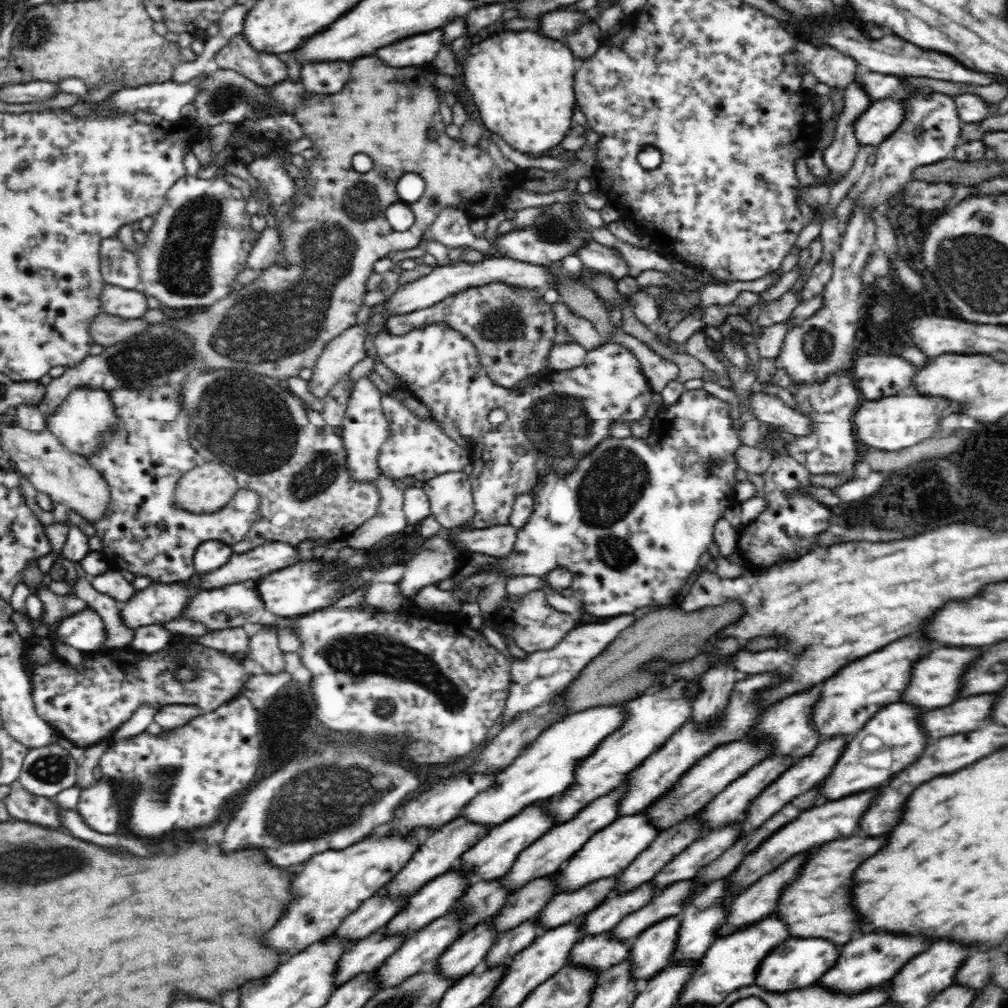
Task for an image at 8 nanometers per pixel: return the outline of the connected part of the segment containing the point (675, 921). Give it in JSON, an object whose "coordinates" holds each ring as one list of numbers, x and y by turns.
{"coordinates":[[672,916,650,925,631,942,628,961,633,964,633,976,647,982,670,965,677,946,681,919]]}

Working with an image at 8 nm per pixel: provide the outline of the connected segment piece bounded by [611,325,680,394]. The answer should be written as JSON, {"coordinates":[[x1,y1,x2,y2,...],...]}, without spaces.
{"coordinates":[[618,325,611,341,623,345,633,353,633,356,640,362,646,380,655,393,661,394,670,381,678,379,680,372,678,365,672,361,663,360,645,342,626,334]]}

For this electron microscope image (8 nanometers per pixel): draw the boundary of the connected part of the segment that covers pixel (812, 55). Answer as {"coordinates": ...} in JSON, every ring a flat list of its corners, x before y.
{"coordinates":[[805,41,795,44,796,58,819,82,831,88,845,89,855,81,856,60,833,46,812,45]]}

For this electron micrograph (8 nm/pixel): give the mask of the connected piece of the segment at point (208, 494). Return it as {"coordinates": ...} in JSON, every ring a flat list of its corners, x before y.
{"coordinates":[[200,462,176,482,174,500,187,511,219,511,232,502,238,489,235,475,223,464]]}

